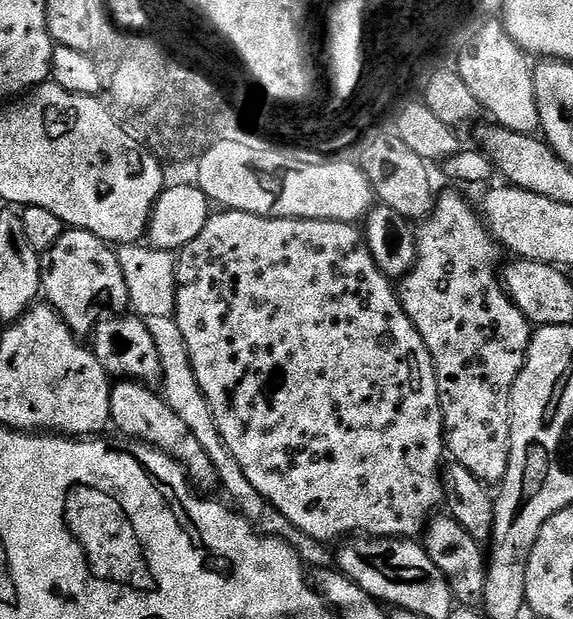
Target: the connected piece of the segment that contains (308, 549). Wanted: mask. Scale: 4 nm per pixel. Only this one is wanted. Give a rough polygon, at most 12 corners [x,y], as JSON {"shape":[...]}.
{"shape":[[173,317],[145,321],[160,356],[162,397],[209,455],[229,501],[309,567],[335,553],[250,485],[218,434]]}

